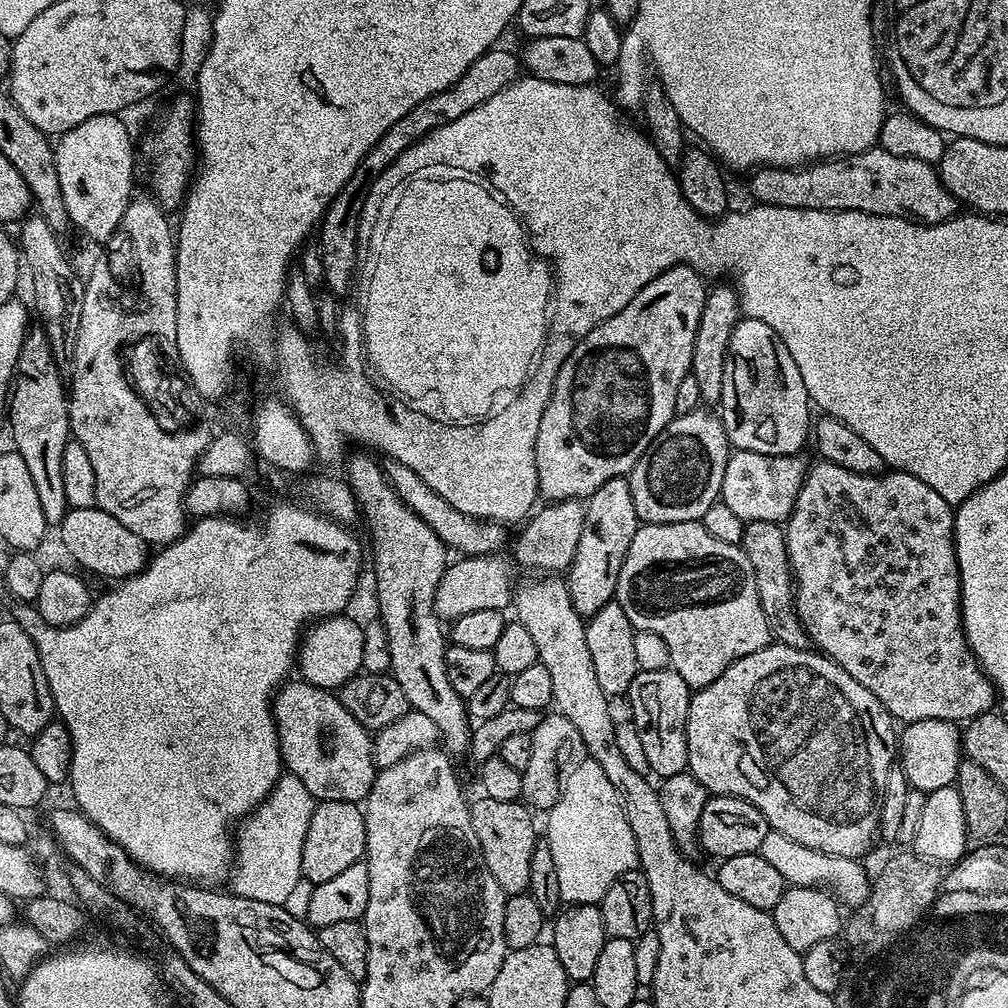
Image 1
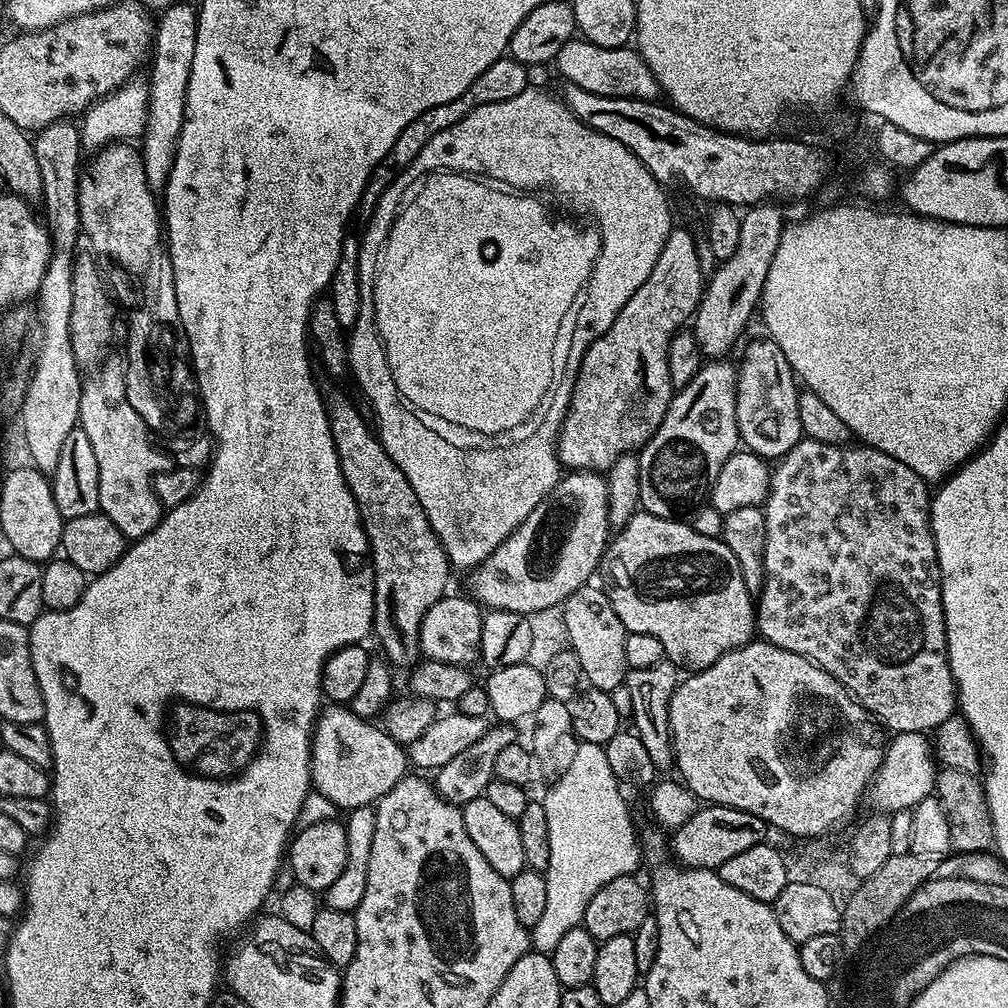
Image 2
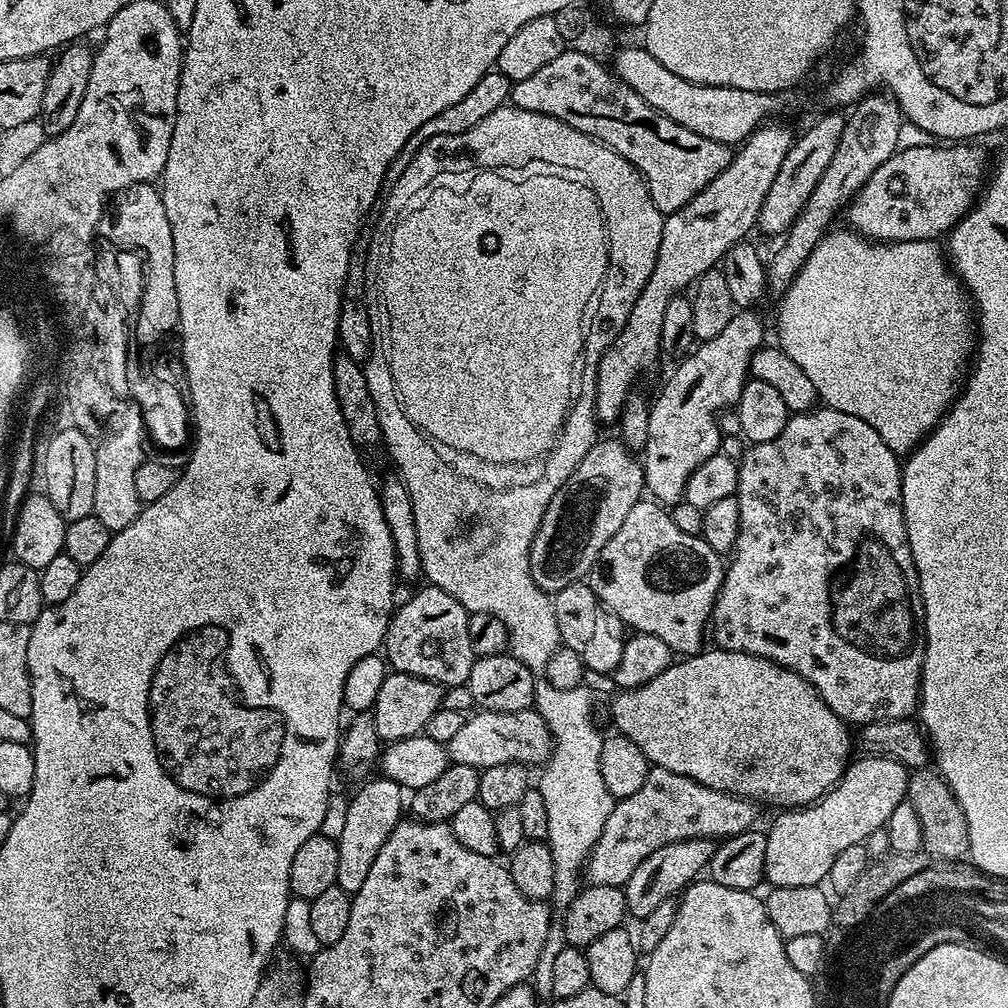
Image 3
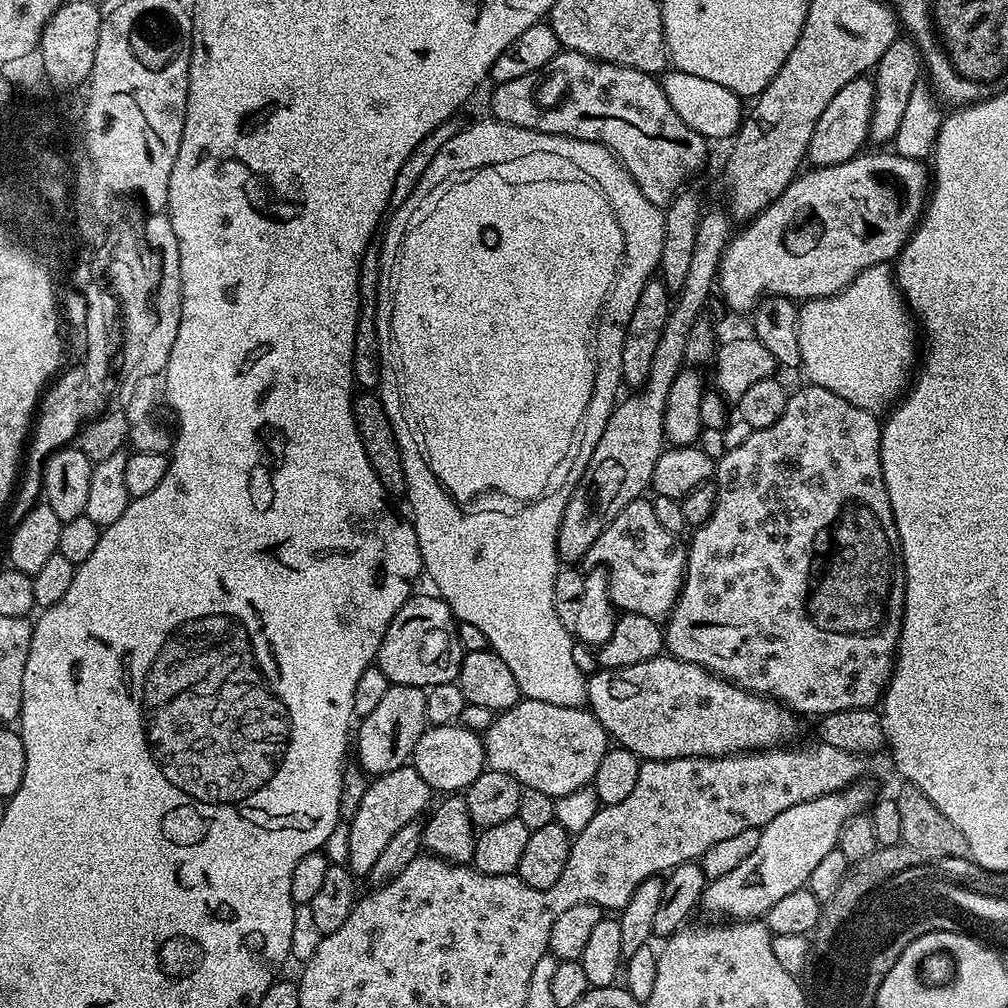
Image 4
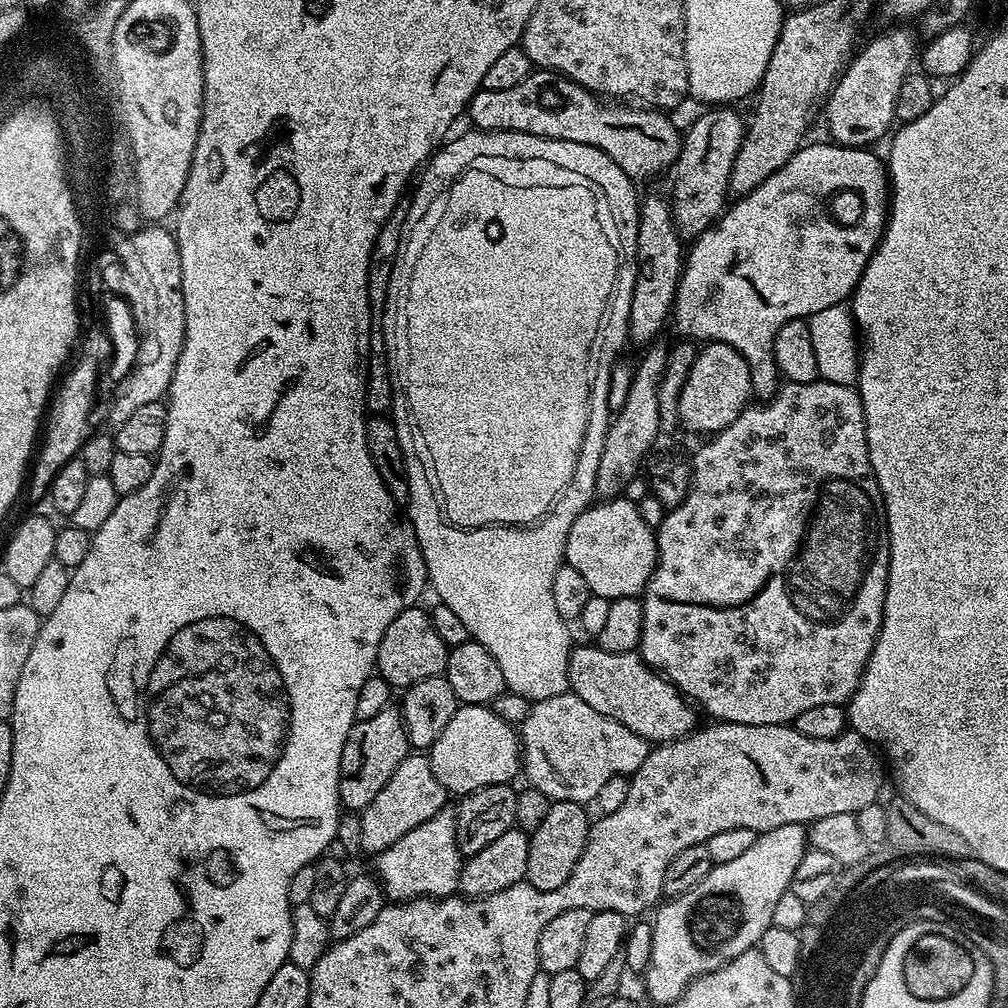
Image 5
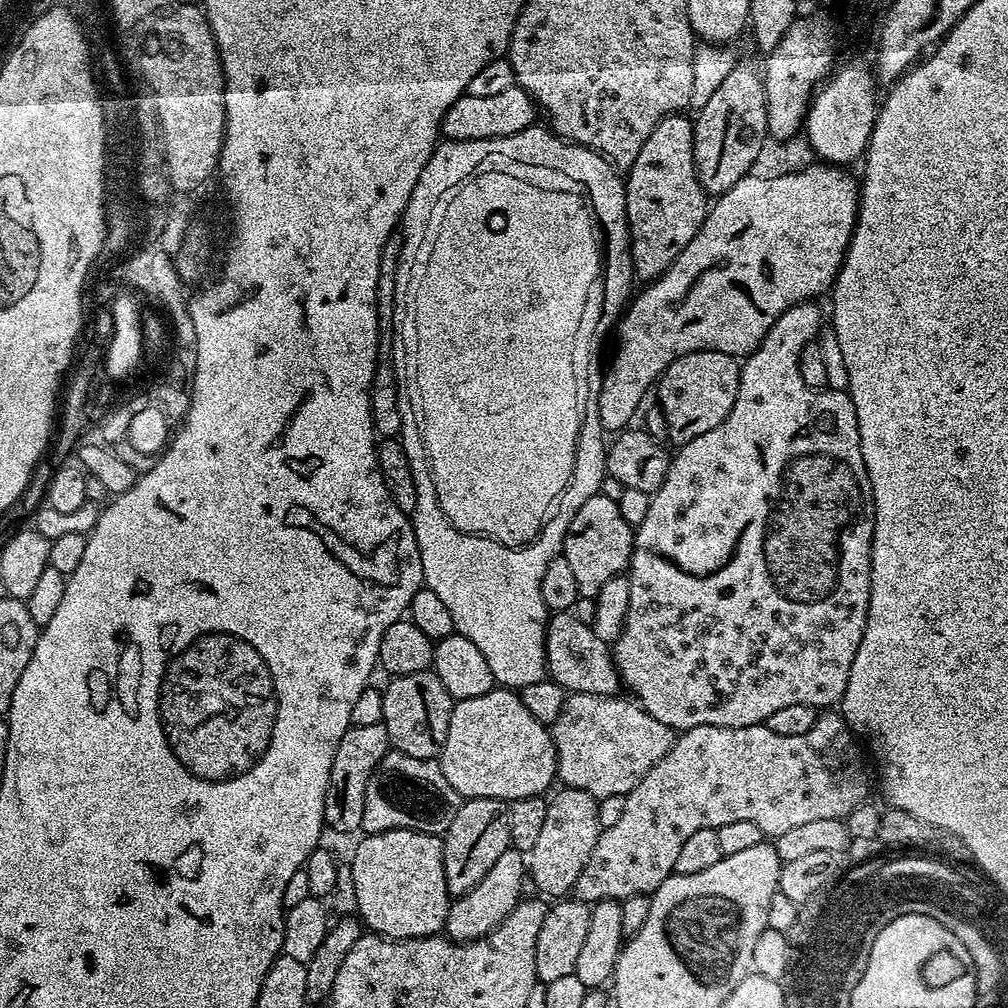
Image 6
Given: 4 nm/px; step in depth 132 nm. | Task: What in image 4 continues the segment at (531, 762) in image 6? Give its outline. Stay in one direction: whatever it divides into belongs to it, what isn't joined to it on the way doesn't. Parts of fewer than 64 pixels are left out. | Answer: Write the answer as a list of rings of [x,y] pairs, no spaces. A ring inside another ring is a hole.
[[[459,723],[425,727],[418,746],[412,751],[411,767],[426,778],[428,787],[436,794],[463,793],[486,770],[484,741],[481,733],[460,727]]]

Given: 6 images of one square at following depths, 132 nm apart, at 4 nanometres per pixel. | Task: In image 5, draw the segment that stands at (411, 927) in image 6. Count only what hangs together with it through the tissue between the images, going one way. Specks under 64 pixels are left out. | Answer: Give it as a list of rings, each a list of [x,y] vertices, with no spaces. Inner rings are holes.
[[[444,807],[422,826],[414,826],[410,834],[402,834],[386,851],[375,857],[375,875],[384,889],[385,897],[392,902],[417,898],[443,898],[453,895],[460,887],[462,857],[456,841],[456,813]]]

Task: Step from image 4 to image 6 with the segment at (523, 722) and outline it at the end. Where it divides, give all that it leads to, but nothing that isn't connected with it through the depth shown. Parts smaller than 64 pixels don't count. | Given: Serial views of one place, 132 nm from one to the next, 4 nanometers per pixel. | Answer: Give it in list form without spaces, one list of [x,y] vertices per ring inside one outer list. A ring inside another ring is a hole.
[[[573,692],[565,699],[558,718],[550,725],[556,751],[556,775],[563,787],[586,790],[586,794],[595,796],[597,801],[611,796],[627,796],[631,788],[638,786],[650,766],[654,766],[654,762],[658,762],[670,750],[677,733],[645,712],[639,703],[631,699],[623,700],[622,697],[620,694],[599,696]]]

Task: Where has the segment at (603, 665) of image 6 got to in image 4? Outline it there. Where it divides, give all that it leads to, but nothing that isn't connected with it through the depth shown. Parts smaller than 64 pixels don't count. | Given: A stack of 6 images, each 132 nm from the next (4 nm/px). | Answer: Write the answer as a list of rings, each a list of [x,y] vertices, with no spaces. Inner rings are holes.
[[[661,654],[634,666],[596,670],[587,677],[587,707],[602,722],[609,737],[619,747],[630,750],[641,761],[673,760],[687,756],[734,756],[741,752],[775,748],[783,745],[798,721],[797,713],[783,704],[758,696],[745,688],[737,688],[729,680],[722,680],[702,666],[675,660]]]

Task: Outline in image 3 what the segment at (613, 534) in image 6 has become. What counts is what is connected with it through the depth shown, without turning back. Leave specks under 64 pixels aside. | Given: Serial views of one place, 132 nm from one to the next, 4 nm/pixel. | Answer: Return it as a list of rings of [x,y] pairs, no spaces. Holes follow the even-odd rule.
[[[641,498],[634,506],[630,506],[630,514],[626,514],[622,526],[618,526],[618,534],[614,534],[614,538],[610,538],[610,542],[604,547],[602,556],[605,561],[608,559],[608,581],[602,586],[599,585],[600,601],[633,633],[654,634],[654,638],[662,638],[662,642],[666,642],[666,646],[670,646],[673,653],[676,654],[695,654],[705,647],[704,636],[706,640],[706,633],[709,631],[712,618],[712,608],[716,604],[716,596],[720,593],[720,588],[724,585],[726,560],[721,553],[716,552],[705,542],[703,536],[686,534],[682,530],[678,530],[678,526],[674,526],[672,521],[672,513],[667,507],[661,506],[655,499]]]

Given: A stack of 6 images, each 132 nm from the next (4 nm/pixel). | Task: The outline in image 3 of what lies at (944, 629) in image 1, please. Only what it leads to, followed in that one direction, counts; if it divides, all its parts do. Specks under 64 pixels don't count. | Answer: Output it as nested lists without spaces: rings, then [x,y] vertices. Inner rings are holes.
[[[817,406],[810,412],[798,412],[789,415],[786,426],[782,430],[782,434],[778,434],[778,438],[770,438],[770,442],[752,444],[749,449],[749,452],[744,457],[739,457],[738,471],[736,473],[735,498],[740,507],[738,538],[736,539],[735,549],[726,564],[724,585],[720,588],[720,593],[716,596],[716,604],[712,608],[710,636],[711,639],[712,636],[716,639],[713,640],[715,647],[725,648],[731,652],[749,652],[755,656],[765,656],[766,659],[773,660],[775,664],[780,664],[784,668],[789,668],[791,672],[796,672],[812,683],[818,690],[818,694],[826,702],[826,706],[830,706],[830,710],[834,710],[834,714],[838,714],[838,718],[842,718],[845,724],[849,726],[863,726],[870,722],[882,722],[883,720],[909,719],[917,711],[920,702],[920,675],[922,674],[922,666],[924,665],[924,603],[922,602],[922,594],[920,593],[918,570],[914,564],[910,542],[906,534],[906,522],[904,521],[903,510],[902,464],[898,459],[897,453],[892,452],[890,446],[886,446],[886,442],[882,442],[878,430],[874,430],[874,426],[862,422],[862,418],[854,418],[854,414],[842,414],[842,410],[834,410],[827,406]]]

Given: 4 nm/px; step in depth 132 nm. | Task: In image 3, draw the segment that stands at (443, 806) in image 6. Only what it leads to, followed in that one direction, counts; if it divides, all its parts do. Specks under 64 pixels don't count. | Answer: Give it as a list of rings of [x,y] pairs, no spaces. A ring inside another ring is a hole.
[[[379,779],[372,780],[369,784],[362,785],[356,793],[351,793],[346,810],[346,823],[342,834],[335,841],[338,846],[336,885],[349,894],[362,890],[362,882],[366,882],[366,877],[369,876],[370,866],[374,858],[378,858],[378,850],[382,850],[382,842],[390,838],[394,826],[400,823],[406,812],[405,789],[393,780]]]

